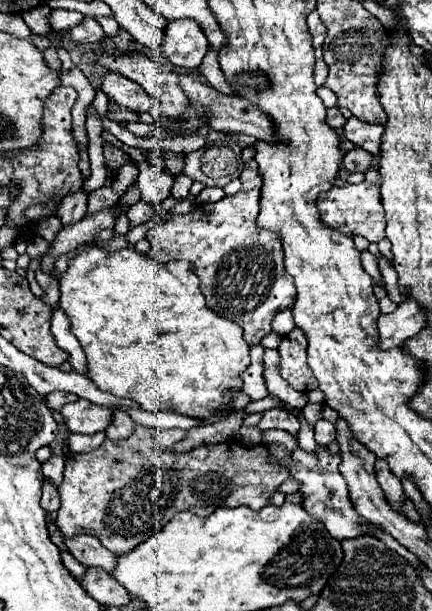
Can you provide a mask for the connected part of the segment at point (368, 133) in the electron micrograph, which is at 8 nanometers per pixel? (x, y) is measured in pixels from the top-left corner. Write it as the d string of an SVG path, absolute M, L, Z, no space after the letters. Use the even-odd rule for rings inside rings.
M349 118L344 124L344 136L354 146L358 146L358 148L362 148L374 156L378 154L382 130L384 130L384 126L368 126L368 124L360 122L358 118Z

